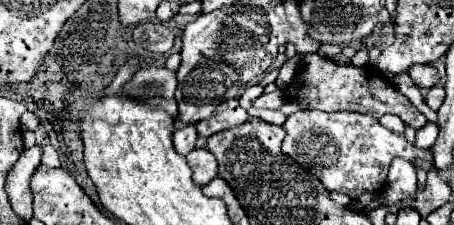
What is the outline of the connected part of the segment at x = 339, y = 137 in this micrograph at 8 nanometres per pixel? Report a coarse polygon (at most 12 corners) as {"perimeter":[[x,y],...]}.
{"perimeter":[[295,111],[281,151],[329,193],[381,191],[433,158],[359,113]]}

